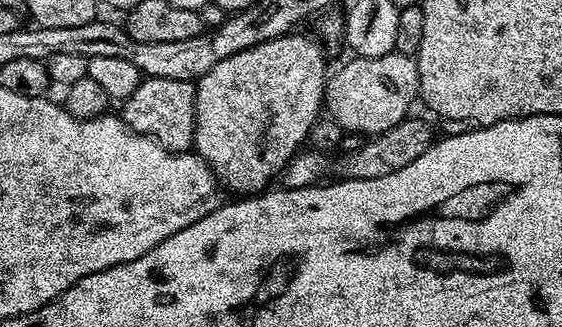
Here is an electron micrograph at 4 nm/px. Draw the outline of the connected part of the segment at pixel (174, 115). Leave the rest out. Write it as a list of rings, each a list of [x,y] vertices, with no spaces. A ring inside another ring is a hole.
[[[177,78],[140,79],[137,90],[122,101],[121,119],[141,136],[150,136],[167,152],[185,152],[195,142],[195,84]]]

